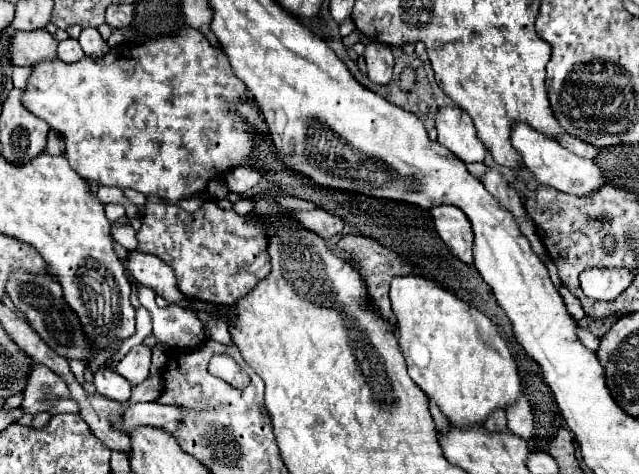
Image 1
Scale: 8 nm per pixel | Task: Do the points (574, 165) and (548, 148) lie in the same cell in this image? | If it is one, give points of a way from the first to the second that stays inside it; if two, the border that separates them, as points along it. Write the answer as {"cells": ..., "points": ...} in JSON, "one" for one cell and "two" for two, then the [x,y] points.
{"cells":"one","points":[[558,161]]}

